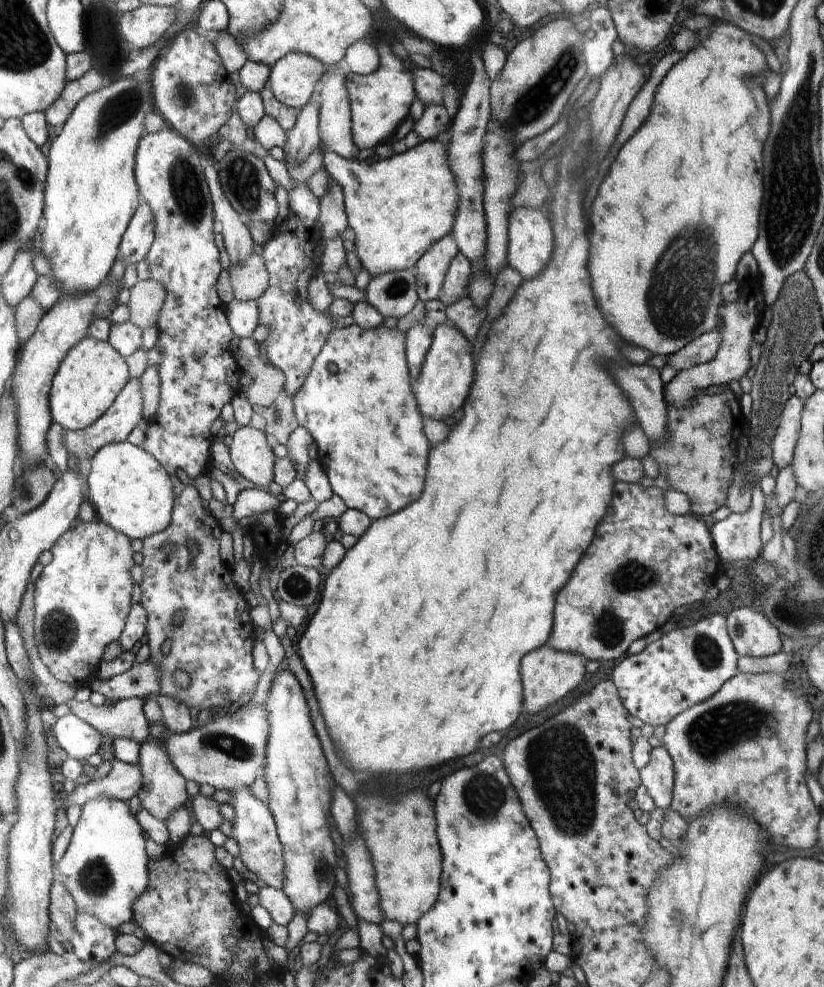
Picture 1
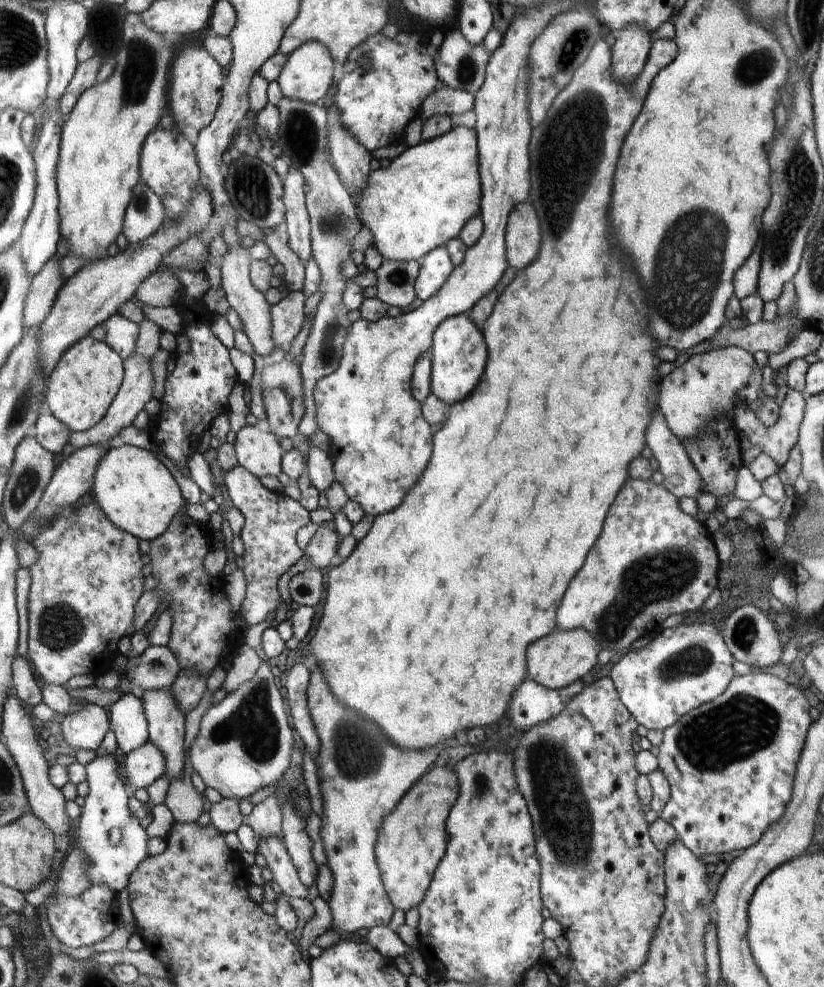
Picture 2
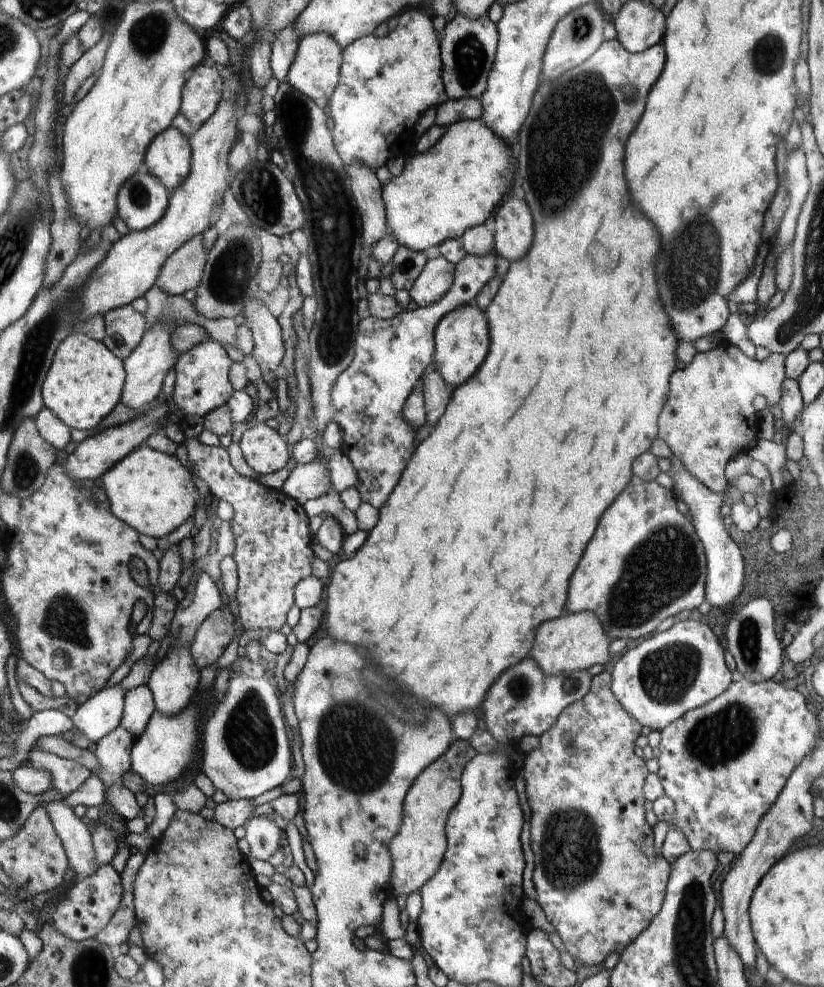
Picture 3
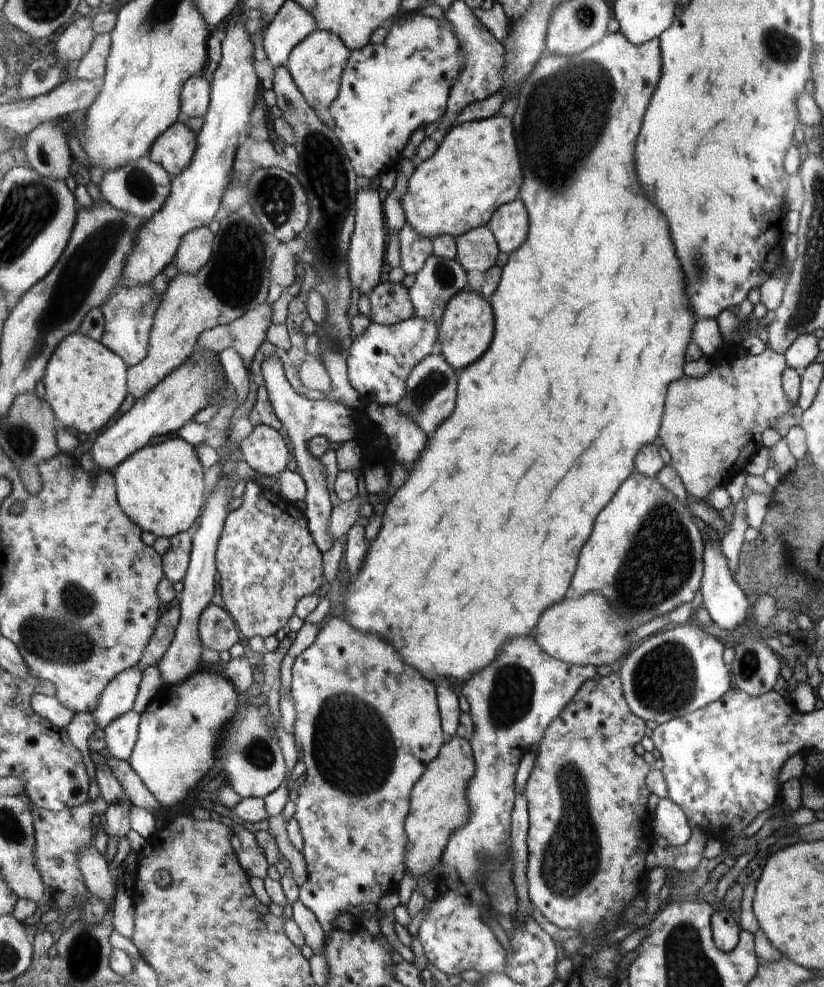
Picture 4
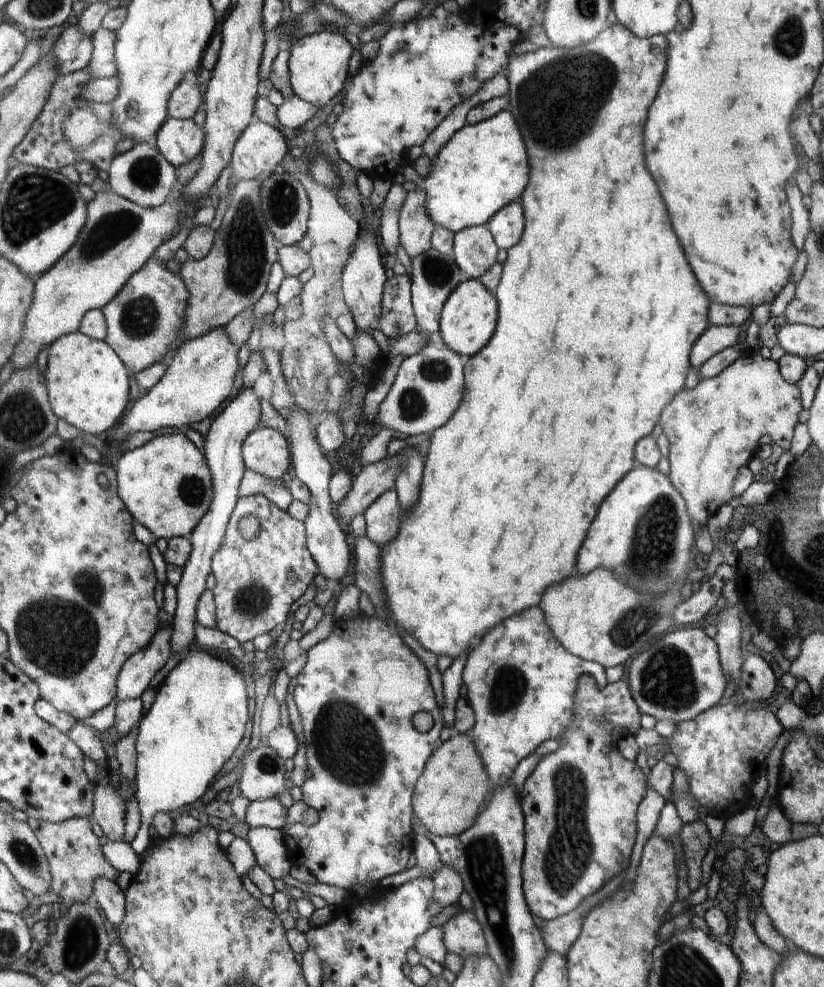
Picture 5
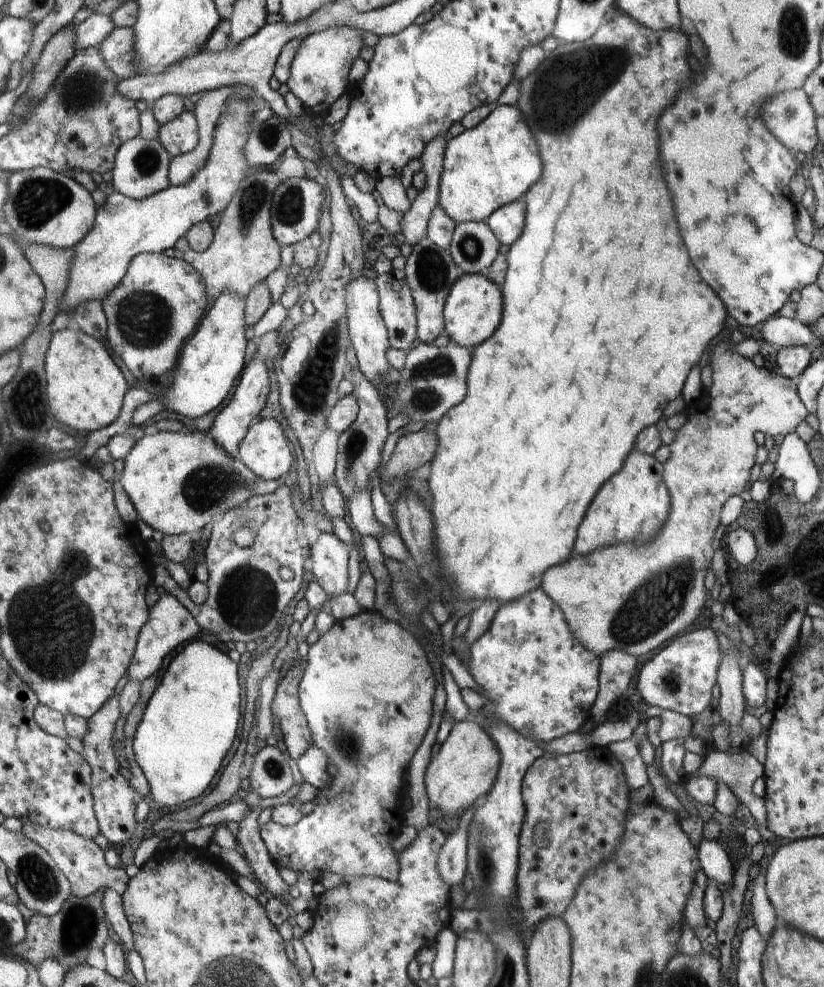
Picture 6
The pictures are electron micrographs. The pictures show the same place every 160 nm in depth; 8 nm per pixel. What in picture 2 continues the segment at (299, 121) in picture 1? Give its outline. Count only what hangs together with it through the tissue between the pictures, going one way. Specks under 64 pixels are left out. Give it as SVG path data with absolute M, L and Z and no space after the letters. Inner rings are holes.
M292 167L284 180L288 245L305 267L312 254L309 214L305 205L305 182L302 174Z

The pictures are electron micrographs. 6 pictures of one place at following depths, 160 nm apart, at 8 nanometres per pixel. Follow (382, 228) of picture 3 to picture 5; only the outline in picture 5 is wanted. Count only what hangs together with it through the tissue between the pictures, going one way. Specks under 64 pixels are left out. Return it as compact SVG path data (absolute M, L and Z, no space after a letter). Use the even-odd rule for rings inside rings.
M361 230L353 242L352 252L341 272L341 280L344 300L354 318L357 330L372 336L374 330L381 327L380 300L384 300L382 298L382 286L387 280L386 274L384 274L384 266L380 262L376 242L374 242L374 236L365 234L366 231L368 230Z

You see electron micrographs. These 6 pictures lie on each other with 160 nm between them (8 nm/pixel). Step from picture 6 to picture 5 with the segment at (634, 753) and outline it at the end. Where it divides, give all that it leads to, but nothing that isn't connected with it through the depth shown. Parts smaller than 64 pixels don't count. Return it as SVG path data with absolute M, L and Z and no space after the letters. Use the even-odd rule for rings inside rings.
M727 703L722 706L710 707L708 710L701 712L695 719L680 723L676 728L676 732L673 733L673 735L668 739L662 738L662 735L659 735L652 729L648 730L643 728L640 728L638 734L636 734L634 738L638 742L639 747L650 746L653 744L657 744L658 746L660 746L660 744L668 745L671 748L671 752L677 756L676 767L684 770L689 778L689 792L692 794L692 796L696 797L696 802L710 808L711 813L716 814L726 820L733 814L736 814L741 808L744 808L745 804L749 801L747 796L750 794L751 786L754 784L758 776L765 772L766 757L769 755L770 750L772 750L772 747L776 744L776 741L782 732L784 732L784 728L779 723L779 720L775 717L774 713L764 710L764 708L762 708L762 710L755 710L752 708L744 708L744 706L736 706L736 704Z

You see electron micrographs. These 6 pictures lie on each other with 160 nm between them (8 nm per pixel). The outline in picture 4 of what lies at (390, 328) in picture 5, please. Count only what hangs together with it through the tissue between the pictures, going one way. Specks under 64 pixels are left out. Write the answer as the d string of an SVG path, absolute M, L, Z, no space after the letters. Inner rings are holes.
M382 281L369 294L372 322L379 325L395 325L416 316L410 300L409 289L401 283Z

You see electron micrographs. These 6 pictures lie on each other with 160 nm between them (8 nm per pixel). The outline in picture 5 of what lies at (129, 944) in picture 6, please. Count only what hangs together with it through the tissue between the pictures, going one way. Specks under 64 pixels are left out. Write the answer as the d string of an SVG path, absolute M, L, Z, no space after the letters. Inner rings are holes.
M106 878L96 879L93 884L93 899L102 908L103 915L119 926L126 914L124 893L118 883Z

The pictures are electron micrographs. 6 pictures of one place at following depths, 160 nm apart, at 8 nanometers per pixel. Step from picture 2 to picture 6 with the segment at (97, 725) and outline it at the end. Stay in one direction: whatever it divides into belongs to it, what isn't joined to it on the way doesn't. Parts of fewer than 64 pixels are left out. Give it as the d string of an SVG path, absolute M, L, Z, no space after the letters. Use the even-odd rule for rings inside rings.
M170 592L161 597L155 597L151 608L153 609L151 618L140 632L136 652L126 672L129 681L136 681L140 684L158 669L163 668L163 662L169 660L181 647L198 638L197 634L200 630L189 610Z

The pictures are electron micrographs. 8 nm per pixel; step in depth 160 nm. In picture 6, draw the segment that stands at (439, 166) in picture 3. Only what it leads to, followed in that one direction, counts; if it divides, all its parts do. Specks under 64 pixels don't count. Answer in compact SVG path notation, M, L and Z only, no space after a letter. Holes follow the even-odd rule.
M494 105L480 124L452 138L443 155L438 207L457 224L484 221L497 208L522 198L542 176L538 144L516 105Z

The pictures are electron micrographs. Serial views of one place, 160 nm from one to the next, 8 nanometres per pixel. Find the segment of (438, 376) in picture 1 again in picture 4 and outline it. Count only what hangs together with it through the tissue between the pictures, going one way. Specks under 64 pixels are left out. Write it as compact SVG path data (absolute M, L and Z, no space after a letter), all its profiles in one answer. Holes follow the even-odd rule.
M462 290L449 300L438 326L438 340L442 345L442 356L458 374L463 368L476 362L488 350L493 332L494 315L490 302L480 292Z

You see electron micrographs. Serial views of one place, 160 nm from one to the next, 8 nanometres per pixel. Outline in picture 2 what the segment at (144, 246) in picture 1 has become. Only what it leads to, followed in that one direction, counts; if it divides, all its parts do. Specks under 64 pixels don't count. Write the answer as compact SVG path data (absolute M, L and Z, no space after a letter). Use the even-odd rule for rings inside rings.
M142 180L134 186L131 195L124 215L123 233L129 243L136 244L160 230L168 209L161 197Z

